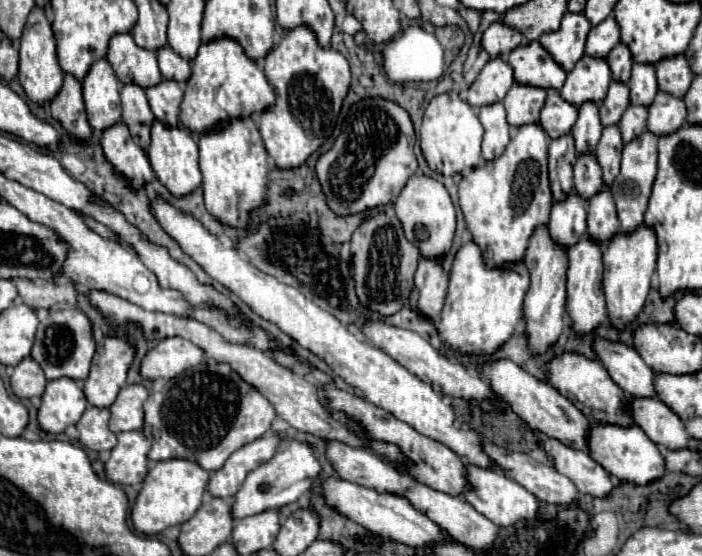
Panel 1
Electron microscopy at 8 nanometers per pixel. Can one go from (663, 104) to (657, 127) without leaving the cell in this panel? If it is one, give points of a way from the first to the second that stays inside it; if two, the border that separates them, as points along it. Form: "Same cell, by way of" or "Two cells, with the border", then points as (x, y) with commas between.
Same cell, by way of (665, 116)

